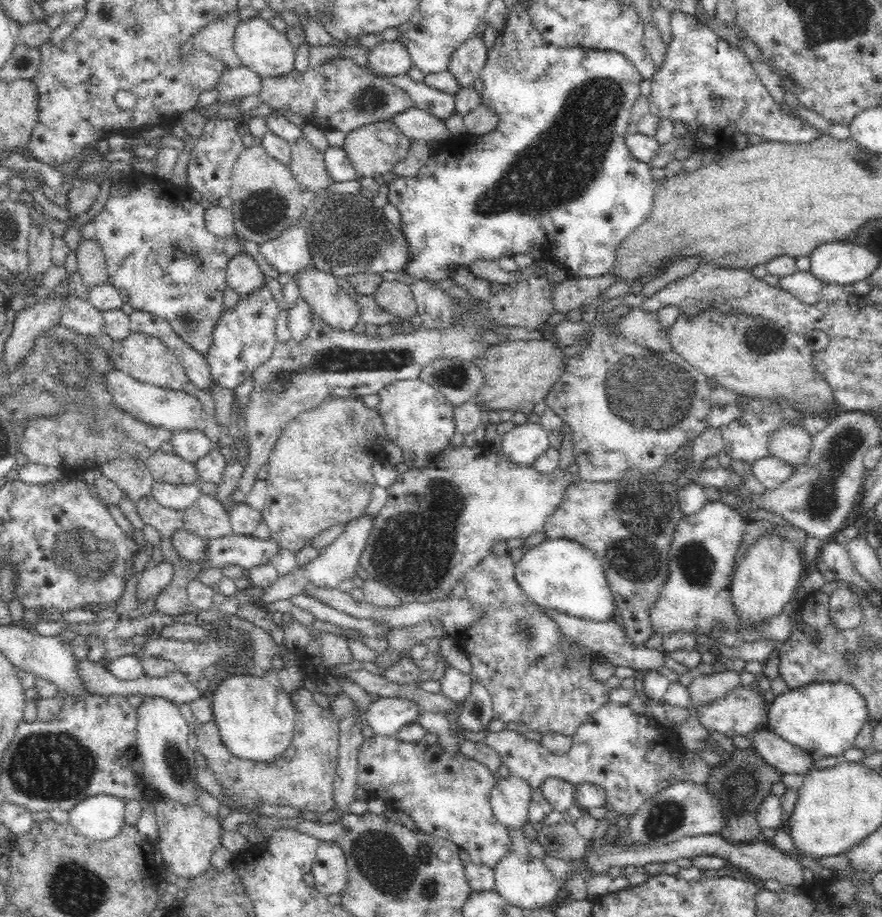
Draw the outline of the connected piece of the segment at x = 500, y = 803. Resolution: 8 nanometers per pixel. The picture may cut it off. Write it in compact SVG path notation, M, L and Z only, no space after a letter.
M512 775L503 780L498 777L498 782L491 791L489 801L497 822L508 830L523 830L527 823L530 823L528 812L533 790L526 782L522 781L522 778L516 778Z

